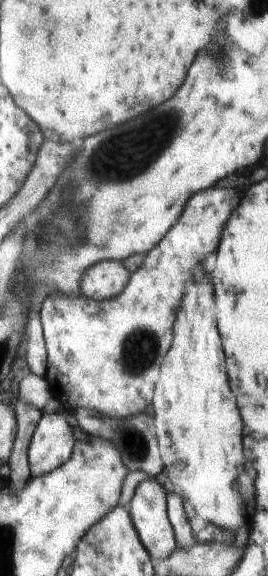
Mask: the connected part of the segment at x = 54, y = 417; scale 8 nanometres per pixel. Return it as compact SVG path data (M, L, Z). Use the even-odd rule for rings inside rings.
M45 414L38 425L30 446L32 476L42 478L58 468L73 456L79 445L74 438L72 426L64 414Z

